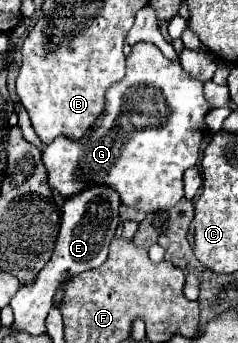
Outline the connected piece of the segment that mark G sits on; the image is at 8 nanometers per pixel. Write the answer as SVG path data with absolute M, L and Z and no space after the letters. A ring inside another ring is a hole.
M136 43L126 57L126 77L106 91L106 107L90 133L80 141L58 137L44 147L48 185L64 197L72 197L88 185L102 183L114 187L122 203L130 207L142 211L170 209L184 197L184 171L198 161L208 111L202 83L192 81L180 63L168 61L154 45ZM138 119L146 119L146 123L138 123Z

